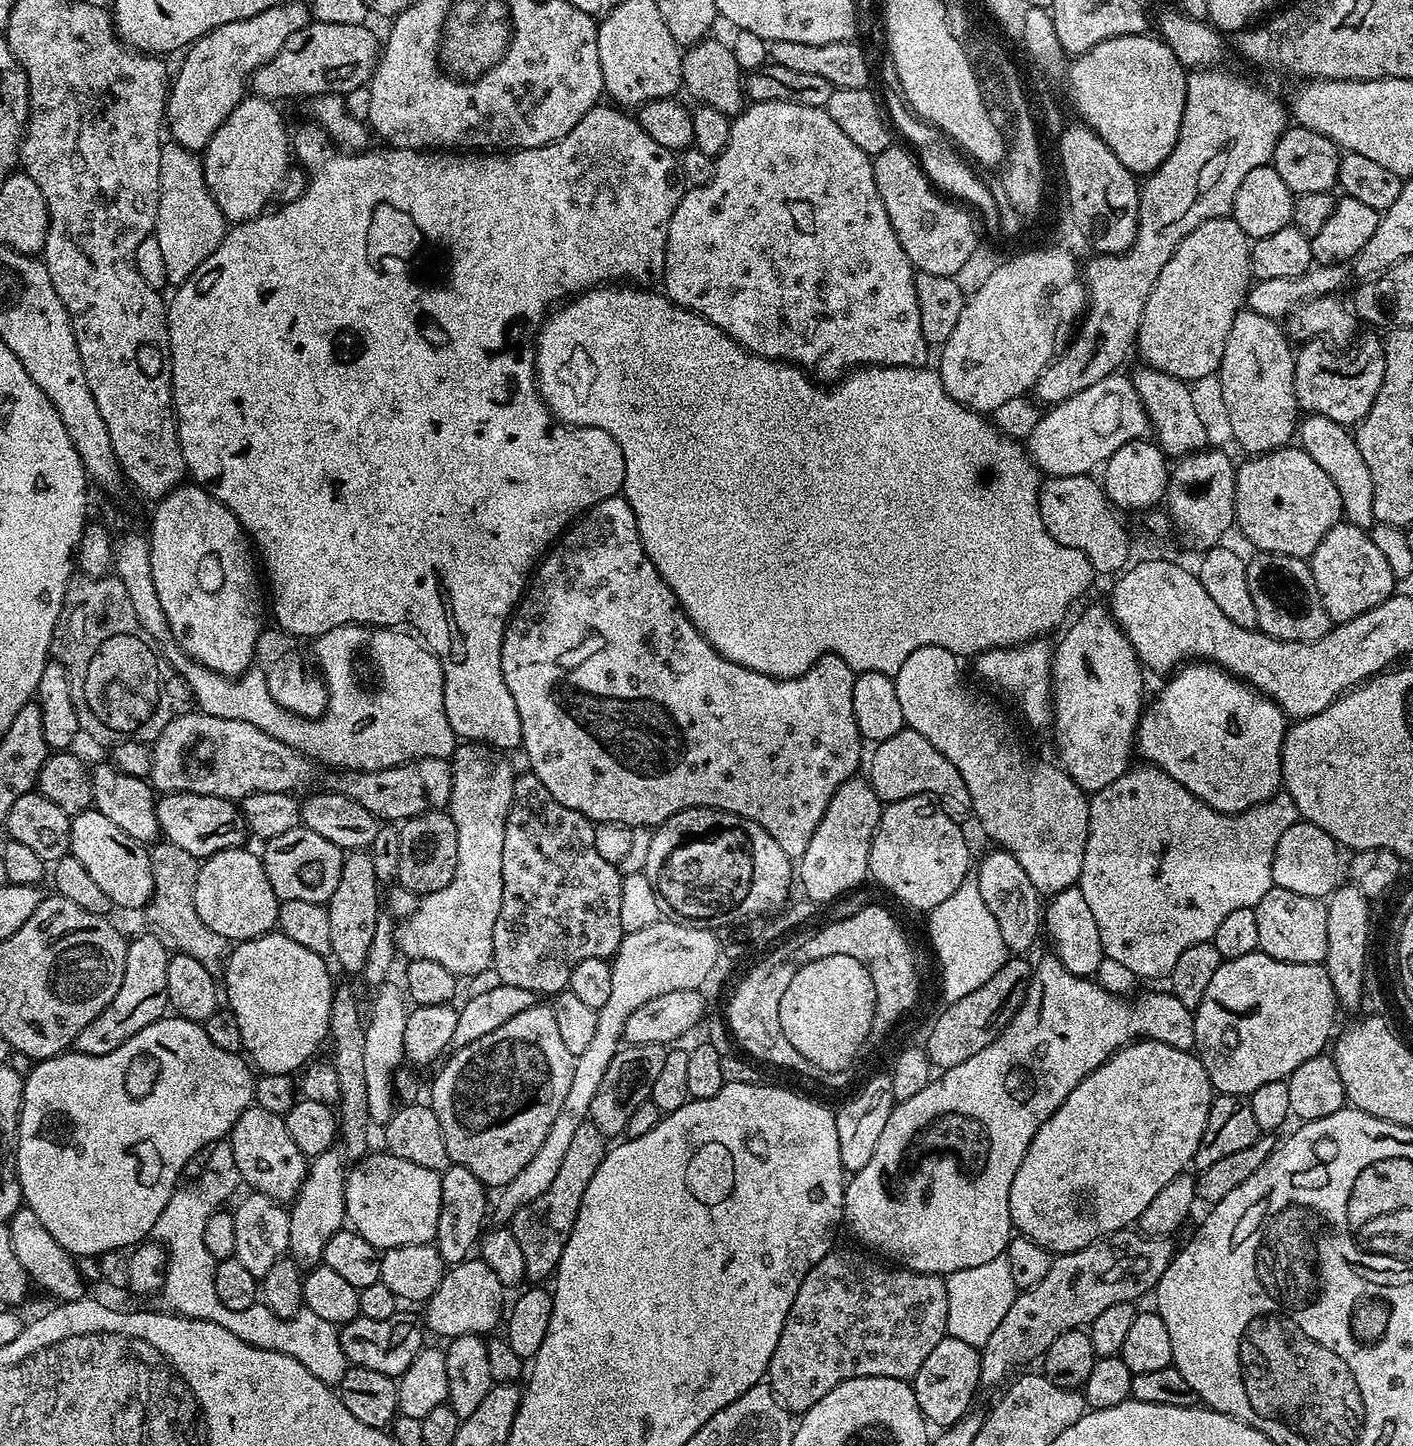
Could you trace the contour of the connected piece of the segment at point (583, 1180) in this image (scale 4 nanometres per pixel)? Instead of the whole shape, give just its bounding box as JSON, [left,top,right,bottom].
[510,1122,606,1282]

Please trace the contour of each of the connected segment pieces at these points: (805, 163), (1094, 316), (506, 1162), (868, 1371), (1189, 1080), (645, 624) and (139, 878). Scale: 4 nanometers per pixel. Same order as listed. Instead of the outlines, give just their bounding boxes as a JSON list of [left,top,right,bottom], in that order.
[[663,100,930,382],[1034,70,1286,406],[430,1002,577,1190],[766,1250,948,1414],[1010,1040,1214,1254],[502,494,862,858],[70,810,154,909]]

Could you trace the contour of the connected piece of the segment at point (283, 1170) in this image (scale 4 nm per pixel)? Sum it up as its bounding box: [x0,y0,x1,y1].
[230,1106,309,1202]

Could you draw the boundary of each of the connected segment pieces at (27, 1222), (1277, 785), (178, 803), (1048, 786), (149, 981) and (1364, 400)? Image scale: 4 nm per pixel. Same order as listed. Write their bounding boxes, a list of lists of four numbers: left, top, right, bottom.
[[7,1206,85,1302],[1135,662,1286,812],[156,792,245,858],[894,646,1090,897],[75,935,170,1056],[1293,335,1386,426]]

